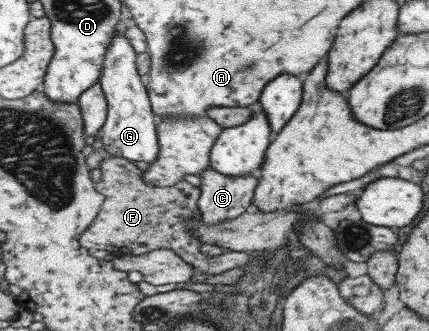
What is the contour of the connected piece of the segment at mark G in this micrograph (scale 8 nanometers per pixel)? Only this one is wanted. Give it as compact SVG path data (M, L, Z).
M116 31L112 33L110 45L104 51L99 85L107 104L106 117L98 133L106 153L112 157L123 157L131 162L152 163L158 157L156 141L158 117L151 111L143 77L137 73L135 52L124 35L118 35Z

